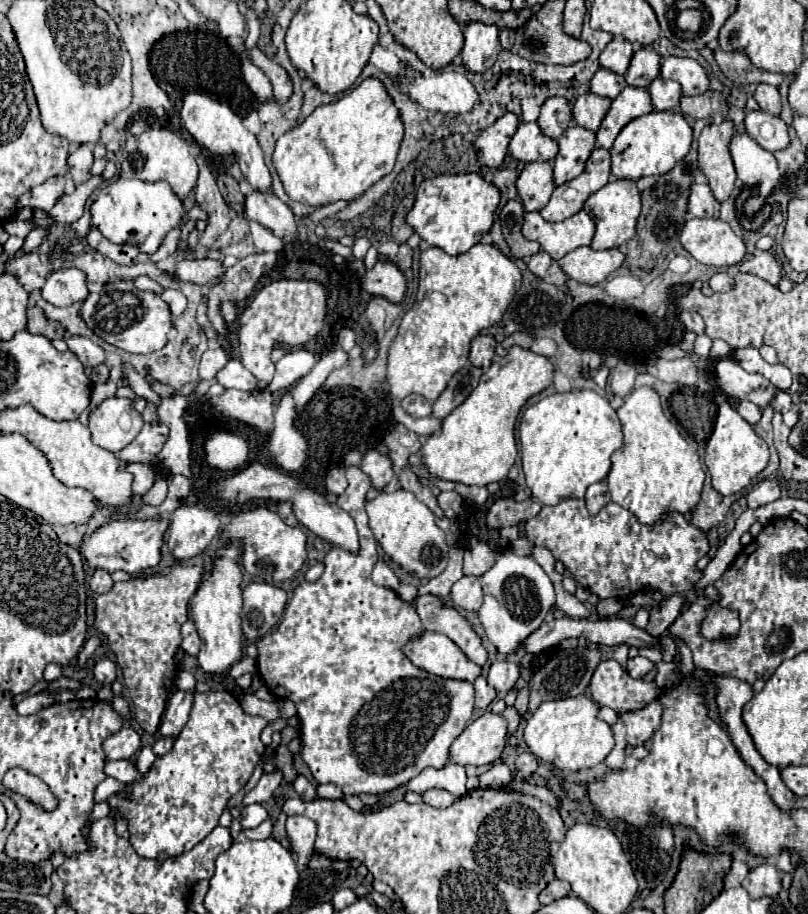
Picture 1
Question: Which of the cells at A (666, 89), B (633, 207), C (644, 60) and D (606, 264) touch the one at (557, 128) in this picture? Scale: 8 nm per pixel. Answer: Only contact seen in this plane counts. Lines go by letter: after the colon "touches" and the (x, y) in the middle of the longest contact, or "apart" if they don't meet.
A: apart
B: apart
C: apart
D: apart

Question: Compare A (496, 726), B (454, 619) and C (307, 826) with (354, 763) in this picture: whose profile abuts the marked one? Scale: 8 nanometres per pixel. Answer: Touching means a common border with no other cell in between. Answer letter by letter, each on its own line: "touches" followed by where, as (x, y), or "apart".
A: touches (458, 736)
B: touches (419, 618)
C: apart

